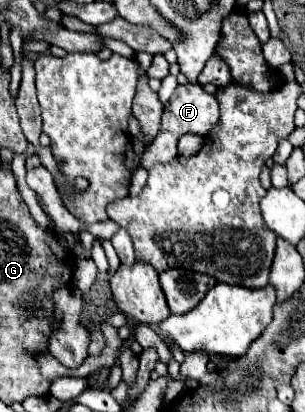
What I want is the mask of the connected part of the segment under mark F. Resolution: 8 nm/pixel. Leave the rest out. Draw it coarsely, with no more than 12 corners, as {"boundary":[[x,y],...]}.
{"boundary":[[178,85],[140,167],[168,163],[186,133],[218,123],[218,101],[200,85]]}

